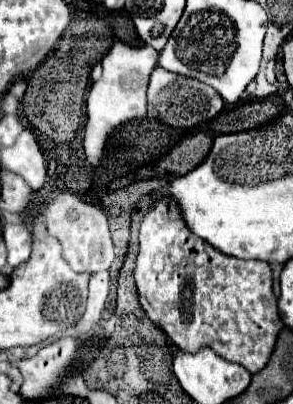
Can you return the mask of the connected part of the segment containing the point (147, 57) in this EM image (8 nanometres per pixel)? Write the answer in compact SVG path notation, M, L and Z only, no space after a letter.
M113 43L113 49L109 49L109 53L103 57L101 65L103 65L103 75L99 81L95 81L89 89L87 95L87 125L85 125L85 155L87 161L97 167L97 161L101 161L103 157L103 149L105 149L105 139L99 135L99 123L111 123L111 107L133 107L135 111L141 113L141 105L145 105L147 111L147 85L149 85L149 75L153 71L153 67L157 65L157 57L159 53L149 47L131 47L127 43Z

